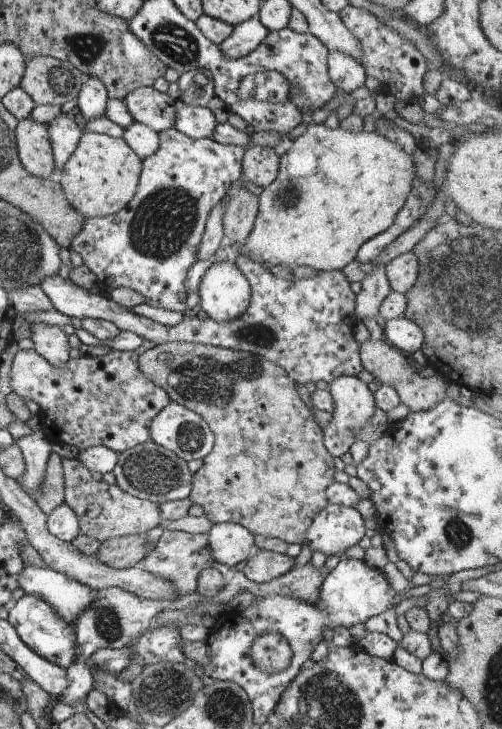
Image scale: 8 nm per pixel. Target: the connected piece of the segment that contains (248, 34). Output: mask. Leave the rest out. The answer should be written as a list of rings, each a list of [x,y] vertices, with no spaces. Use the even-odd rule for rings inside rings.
[[[249,18],[234,27],[232,34],[219,44],[219,49],[228,58],[245,57],[264,42],[268,33],[260,19]]]

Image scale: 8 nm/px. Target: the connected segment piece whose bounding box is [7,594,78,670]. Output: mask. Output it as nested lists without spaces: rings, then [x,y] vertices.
[[[26,594],[15,602],[14,607],[8,614],[9,624],[16,630],[20,639],[36,652],[39,656],[46,658],[48,662],[68,670],[76,662],[76,652],[78,652],[78,640],[76,634],[72,632],[72,624],[68,620],[60,618],[56,610],[34,594]]]

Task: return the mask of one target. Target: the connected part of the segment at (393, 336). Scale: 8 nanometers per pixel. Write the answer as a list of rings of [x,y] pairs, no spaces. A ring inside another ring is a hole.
[[[404,316],[388,320],[383,332],[383,340],[400,352],[413,355],[423,347],[423,331]]]

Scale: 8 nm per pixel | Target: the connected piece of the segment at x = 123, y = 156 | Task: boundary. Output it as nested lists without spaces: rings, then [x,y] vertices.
[[[84,131],[57,181],[61,183],[66,200],[82,216],[104,218],[114,216],[128,206],[135,195],[143,160],[123,138]]]

